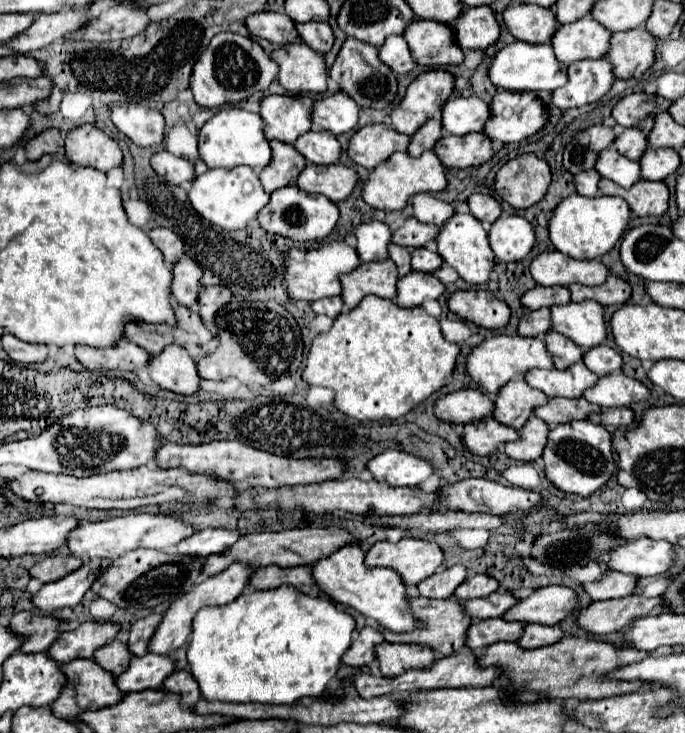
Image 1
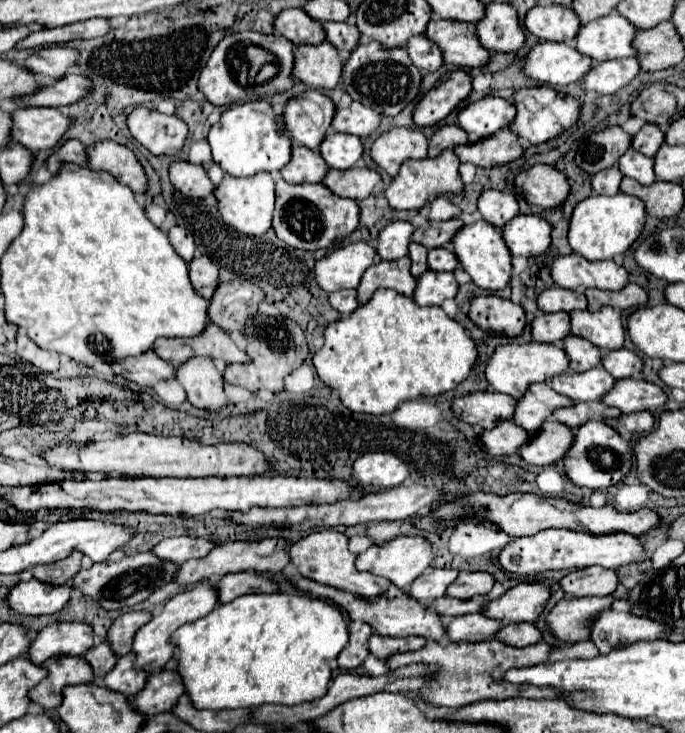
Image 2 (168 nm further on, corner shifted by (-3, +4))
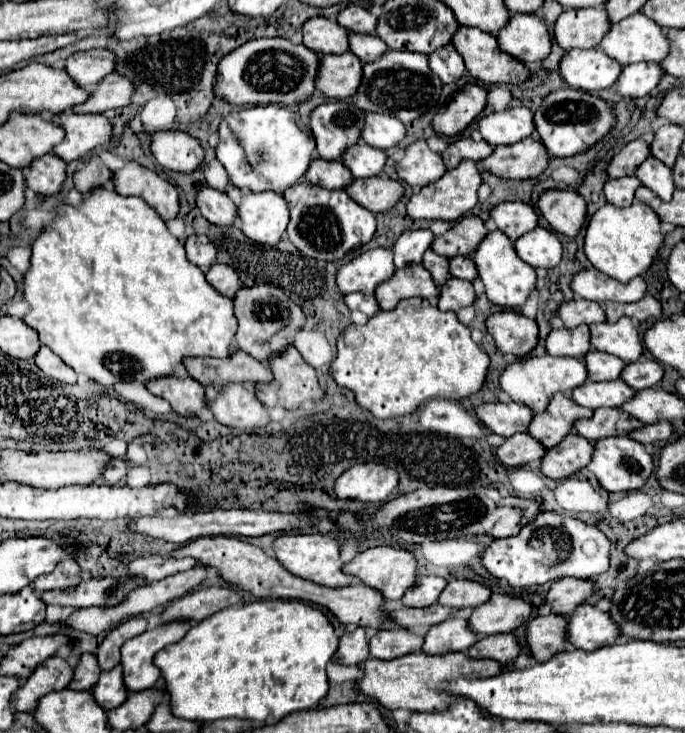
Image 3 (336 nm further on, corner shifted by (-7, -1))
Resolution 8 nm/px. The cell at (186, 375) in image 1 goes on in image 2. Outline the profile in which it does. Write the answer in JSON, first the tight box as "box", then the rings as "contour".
{"box":[176,360,228,412],"contour":[[[186,360],[186,364],[180,364],[176,368],[176,380],[184,386],[188,402],[196,408],[206,408],[214,412],[228,404],[228,398],[222,390],[222,374],[214,368],[212,360]]]}

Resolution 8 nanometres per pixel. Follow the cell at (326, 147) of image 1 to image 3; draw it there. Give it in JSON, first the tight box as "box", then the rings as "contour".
{"box":[342,143,386,179],"contour":[[[358,143],[344,153],[342,163],[346,163],[346,167],[352,171],[356,179],[358,177],[376,177],[376,175],[382,175],[384,171],[386,153],[366,143]]]}

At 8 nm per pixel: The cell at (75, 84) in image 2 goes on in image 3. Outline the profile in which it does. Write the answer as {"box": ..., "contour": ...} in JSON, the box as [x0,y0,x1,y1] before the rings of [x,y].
{"box":[76,73,134,113],"contour":[[[112,73],[102,79],[96,91],[90,95],[90,101],[76,105],[76,113],[104,113],[110,109],[120,109],[130,105],[134,95],[134,83],[120,73]]]}

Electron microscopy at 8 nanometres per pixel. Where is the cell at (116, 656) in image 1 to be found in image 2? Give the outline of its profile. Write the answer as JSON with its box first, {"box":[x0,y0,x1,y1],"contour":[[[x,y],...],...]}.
{"box":[84,642,118,684],"contour":[[[102,642],[102,644],[94,646],[94,648],[90,648],[90,652],[86,652],[84,658],[90,662],[98,684],[100,684],[100,680],[114,668],[114,664],[116,664],[116,660],[118,660],[118,658],[112,654],[112,648],[110,648],[108,642]]]}

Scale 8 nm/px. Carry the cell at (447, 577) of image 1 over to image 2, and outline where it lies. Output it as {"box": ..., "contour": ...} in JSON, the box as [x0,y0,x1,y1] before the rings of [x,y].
{"box":[410,570,458,604],"contour":[[[428,570],[412,582],[410,596],[424,604],[430,604],[436,598],[446,596],[446,588],[456,580],[456,576],[458,570]]]}

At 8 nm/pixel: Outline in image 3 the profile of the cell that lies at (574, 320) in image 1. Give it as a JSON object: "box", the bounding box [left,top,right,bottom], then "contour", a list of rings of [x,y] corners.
{"box":[590,317,644,363],"contour":[[[622,317],[616,323],[596,323],[590,325],[592,347],[610,355],[620,357],[624,363],[634,363],[640,359],[644,347],[638,329],[630,317]]]}

